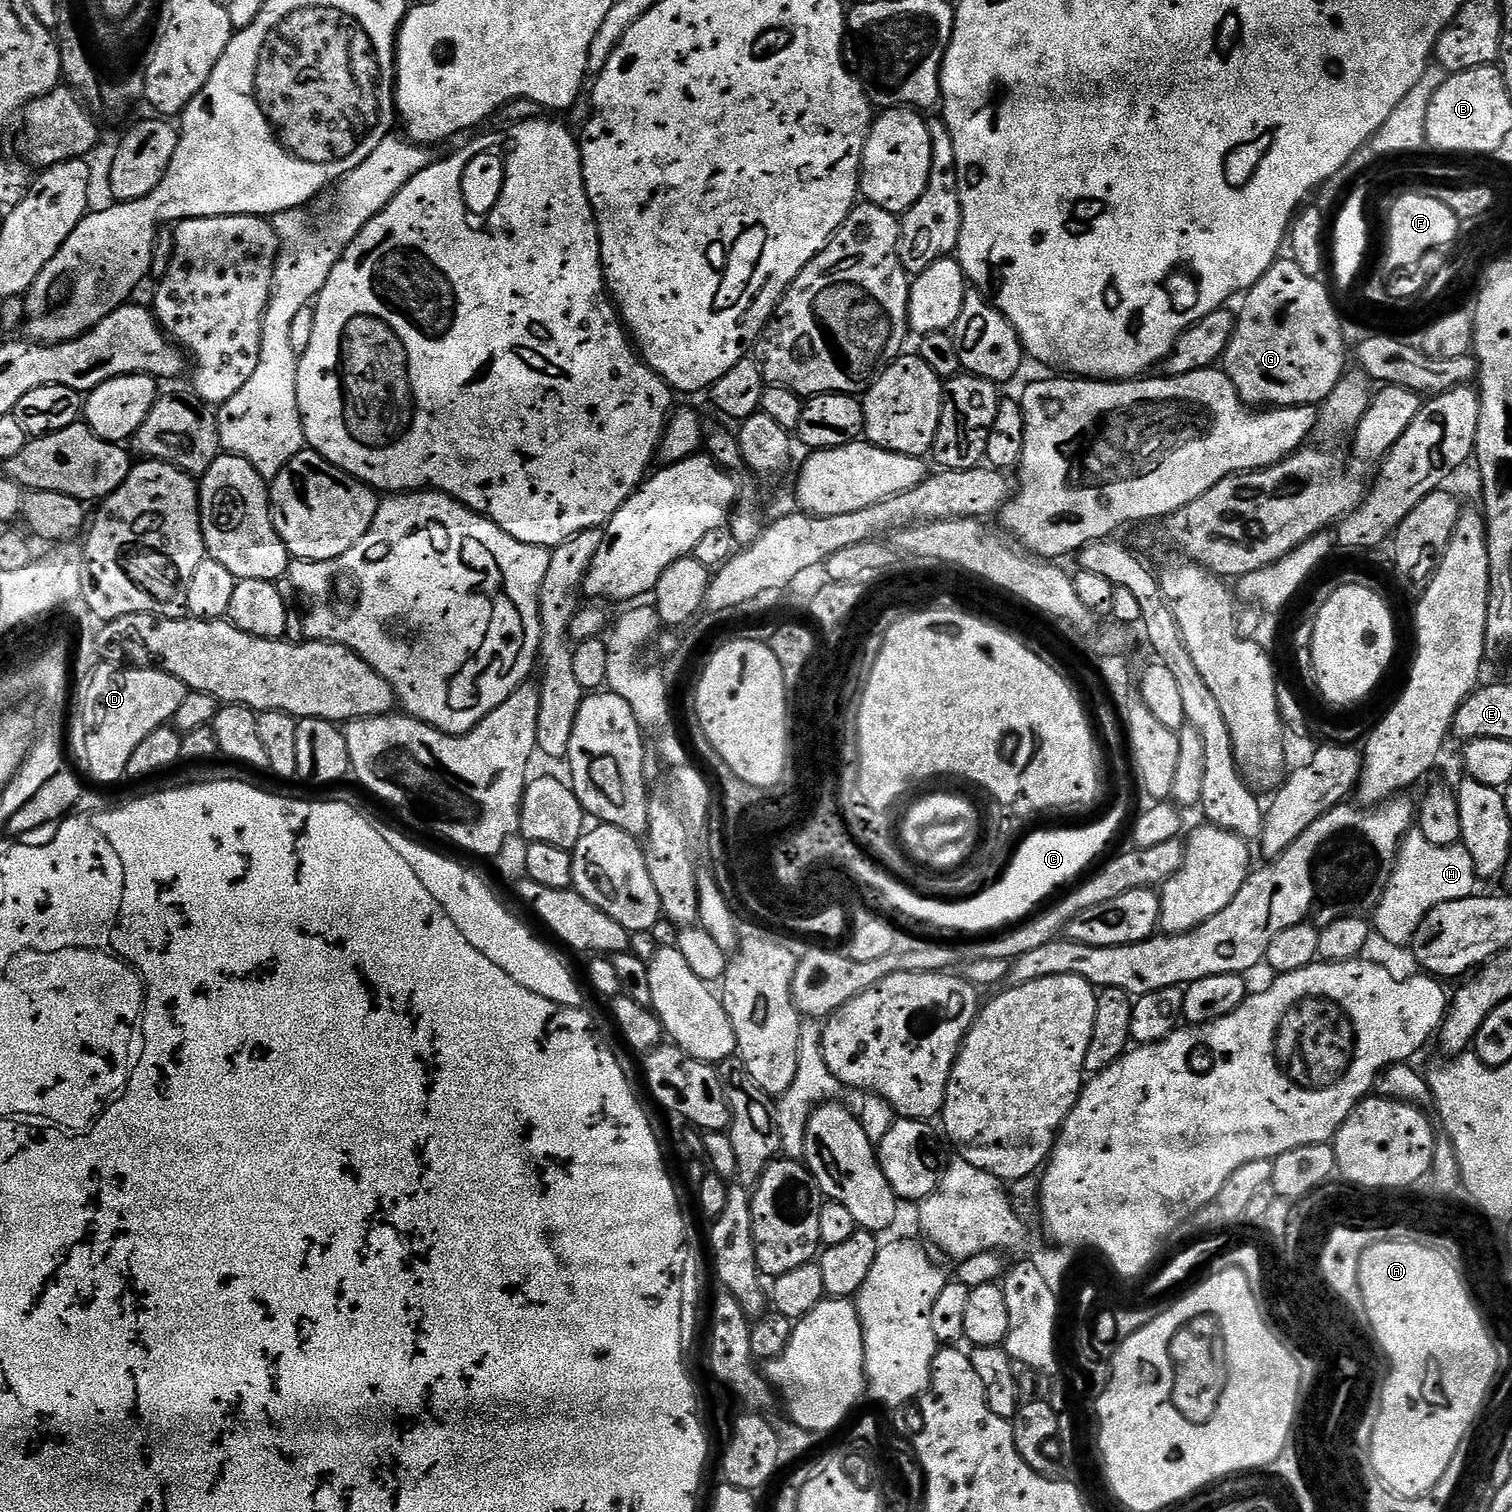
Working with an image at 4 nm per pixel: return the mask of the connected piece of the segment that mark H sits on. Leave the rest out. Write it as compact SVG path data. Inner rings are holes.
M1413 830L1400 841L1396 864L1382 898L1376 903L1374 930L1389 942L1411 945L1422 918L1426 918L1430 910L1442 906L1442 902L1454 902L1473 895L1477 891L1476 884L1474 858L1470 858L1470 850L1466 850L1464 843L1434 846L1434 842L1426 842L1420 831Z

